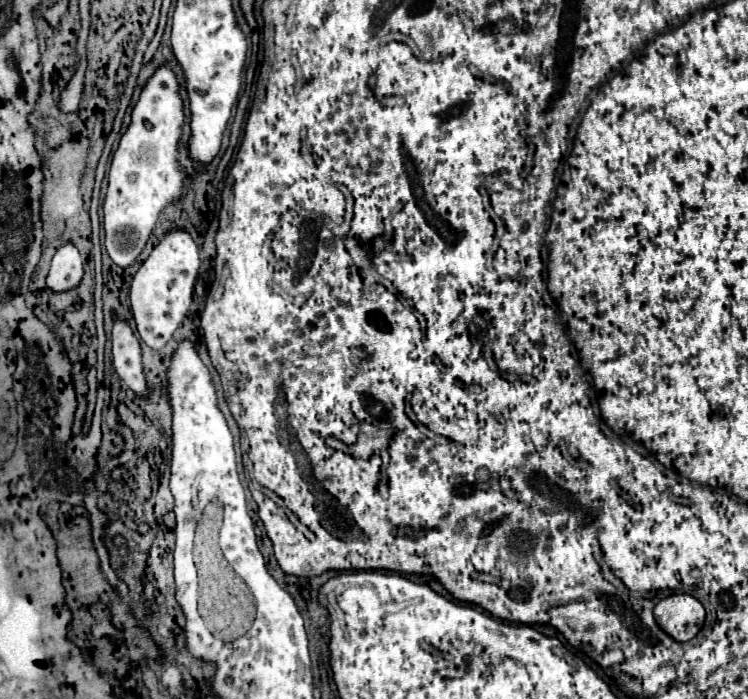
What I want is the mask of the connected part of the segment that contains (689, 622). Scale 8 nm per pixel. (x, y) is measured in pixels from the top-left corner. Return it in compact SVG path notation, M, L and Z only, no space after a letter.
M672 594L654 606L658 626L678 642L692 640L704 626L704 606L690 594Z

